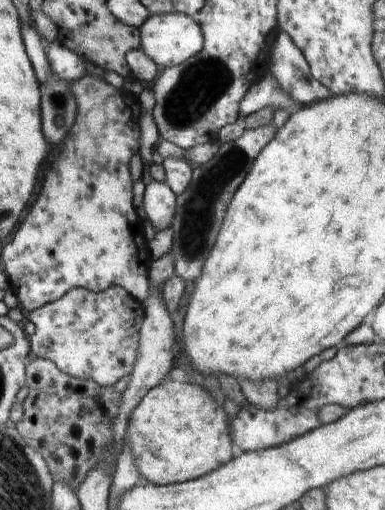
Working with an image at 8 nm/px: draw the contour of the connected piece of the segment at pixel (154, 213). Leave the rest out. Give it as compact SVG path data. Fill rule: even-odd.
M152 180L145 187L142 207L156 233L171 226L176 209L176 197L165 180Z

